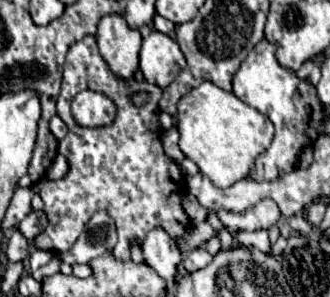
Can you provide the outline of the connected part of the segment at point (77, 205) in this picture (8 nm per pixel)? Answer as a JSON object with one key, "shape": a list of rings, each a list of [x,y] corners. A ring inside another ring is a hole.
{"shape":[[[83,37],[81,41],[77,41],[69,49],[67,61],[65,61],[65,71],[63,71],[61,95],[57,99],[57,115],[69,127],[67,137],[63,137],[59,141],[59,153],[67,157],[67,161],[69,161],[69,173],[63,179],[59,179],[59,181],[47,181],[47,179],[41,181],[39,195],[41,195],[43,203],[45,203],[45,213],[47,213],[49,225],[47,225],[45,233],[41,233],[35,239],[35,245],[39,249],[61,251],[61,253],[69,251],[73,247],[77,235],[79,235],[79,231],[69,229],[69,225],[85,225],[99,209],[107,211],[109,217],[117,225],[119,243],[113,249],[113,255],[117,259],[129,259],[129,247],[131,247],[131,243],[143,245],[143,239],[145,239],[145,235],[147,235],[147,231],[151,227],[163,227],[177,243],[183,239],[185,229],[189,227],[187,213],[181,207],[185,187],[183,187],[183,175],[181,175],[177,163],[171,157],[167,157],[163,153],[163,147],[161,147],[161,139],[159,139],[159,99],[161,99],[161,93],[163,91],[159,87],[155,87],[155,85],[151,85],[147,81],[137,81],[137,79],[123,81],[123,79],[117,79],[115,75],[111,75],[107,63],[103,61],[103,57],[97,51],[95,37]],[[79,91],[97,91],[97,93],[107,95],[115,103],[115,107],[117,107],[113,123],[105,125],[105,127],[95,127],[95,129],[77,125],[75,119],[73,119],[73,115],[71,115],[71,107],[69,105],[71,105],[71,99]],[[141,91],[149,95],[149,101],[139,107],[139,105],[135,105],[131,101],[131,97],[135,93],[141,93]]]}

